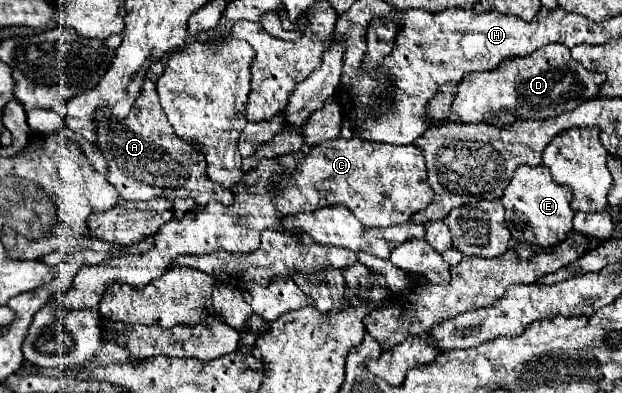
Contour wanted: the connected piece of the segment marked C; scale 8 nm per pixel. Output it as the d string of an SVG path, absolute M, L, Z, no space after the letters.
M338 137L336 141L326 141L312 147L300 161L298 173L286 173L286 169L278 169L278 159L260 161L260 165L246 175L246 181L254 181L254 189L238 189L238 193L234 193L234 205L226 207L210 203L206 207L194 207L182 219L172 219L162 225L162 229L158 229L154 235L154 247L150 251L142 255L108 257L98 265L80 269L72 287L52 295L50 303L58 301L66 309L88 307L98 311L98 301L104 295L104 287L112 279L140 289L146 283L158 279L178 255L216 253L220 249L252 253L260 245L262 231L278 231L278 217L282 217L282 213L314 211L326 205L342 203L362 225L390 227L406 223L412 213L426 209L434 197L428 185L422 149L414 145L382 145L360 137L352 137L350 141Z

